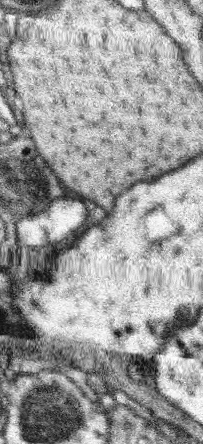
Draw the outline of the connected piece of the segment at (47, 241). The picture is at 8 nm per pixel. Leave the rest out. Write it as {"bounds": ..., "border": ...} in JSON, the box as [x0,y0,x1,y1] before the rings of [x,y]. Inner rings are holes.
{"bounds":[16,198,87,246],"border":[[[77,198],[55,200],[49,208],[24,216],[16,224],[19,242],[31,246],[53,246],[63,242],[87,218],[87,208]]]}

